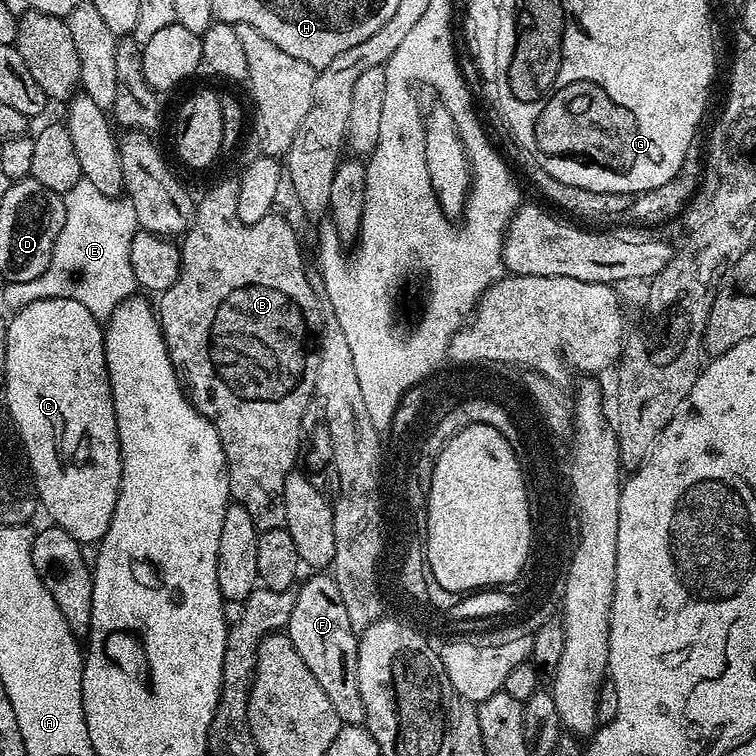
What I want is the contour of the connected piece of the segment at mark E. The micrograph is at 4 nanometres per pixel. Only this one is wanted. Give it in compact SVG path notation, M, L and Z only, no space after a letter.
M83 178L63 193L63 198L66 218L62 222L62 234L54 242L50 266L30 282L5 283L4 304L11 310L19 310L42 298L74 298L96 320L107 321L118 305L138 288L130 266L130 242L138 231L134 206L127 199L104 195Z

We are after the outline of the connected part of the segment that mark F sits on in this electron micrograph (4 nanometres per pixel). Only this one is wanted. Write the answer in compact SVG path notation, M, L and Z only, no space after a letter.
M312 574L302 584L296 588L296 601L286 634L290 642L294 642L294 650L298 650L310 674L314 674L318 686L322 686L326 698L330 698L341 725L363 725L366 706L362 706L362 694L358 694L358 633L350 626L342 593L328 574Z

